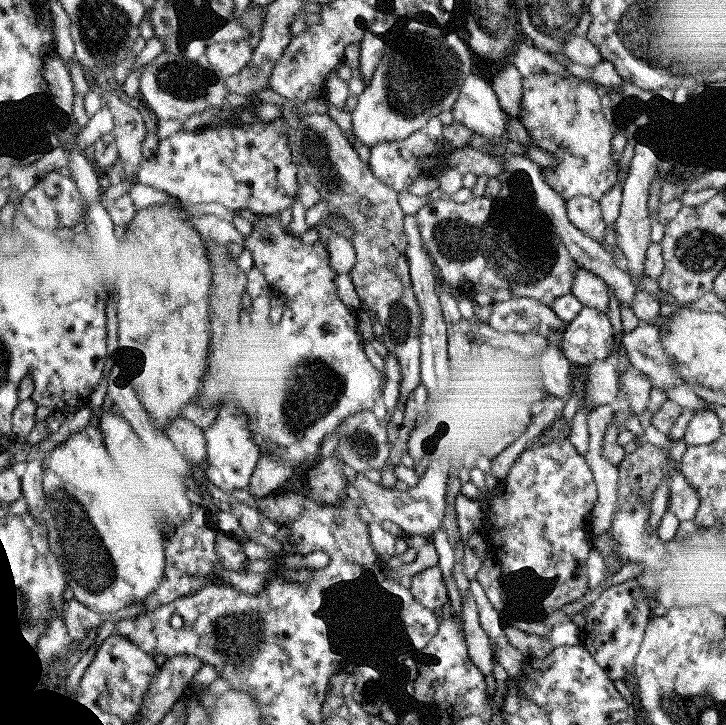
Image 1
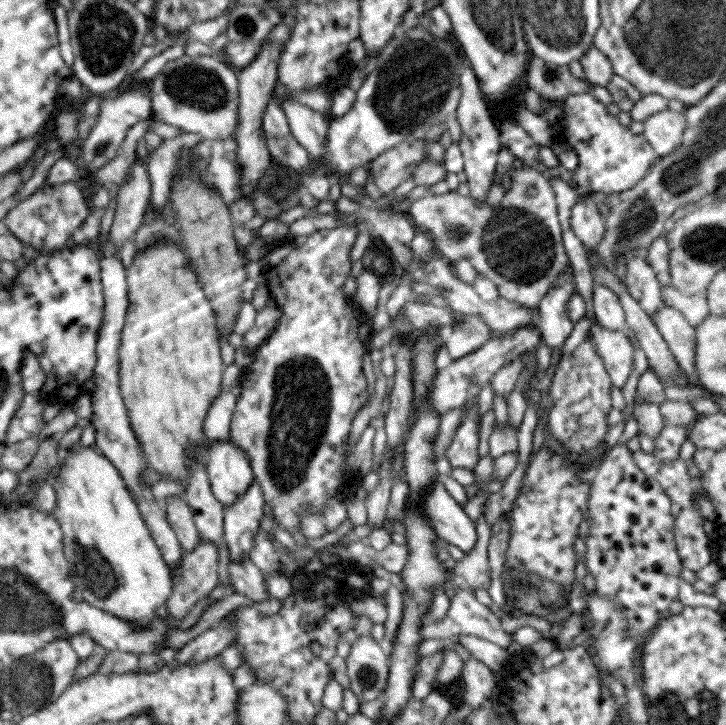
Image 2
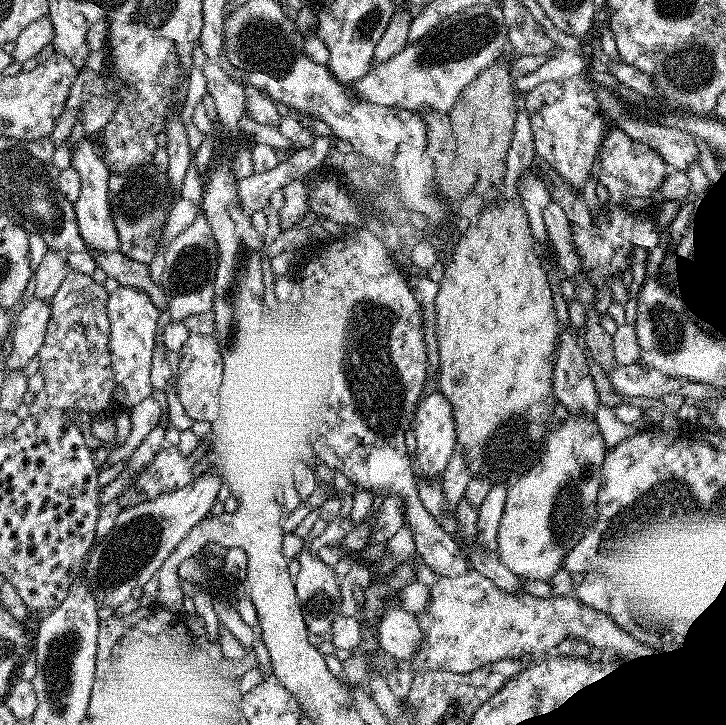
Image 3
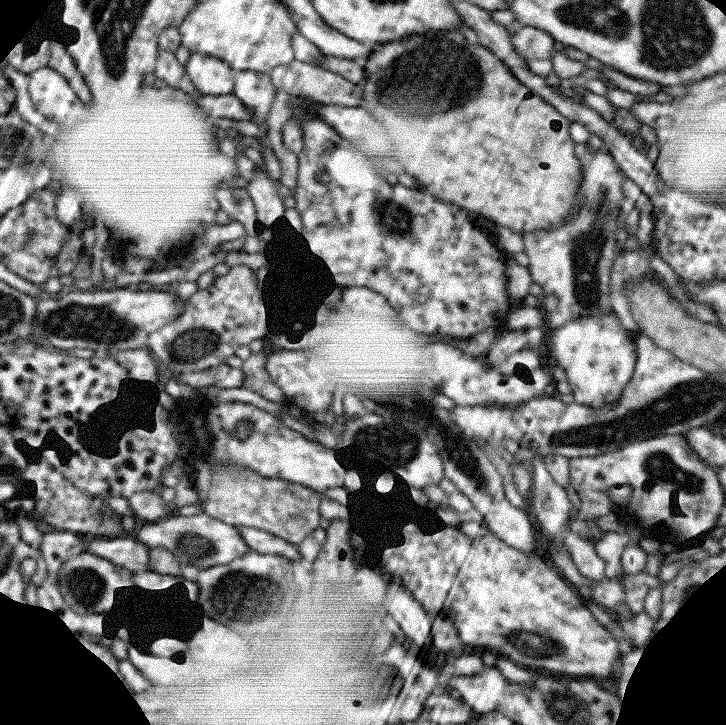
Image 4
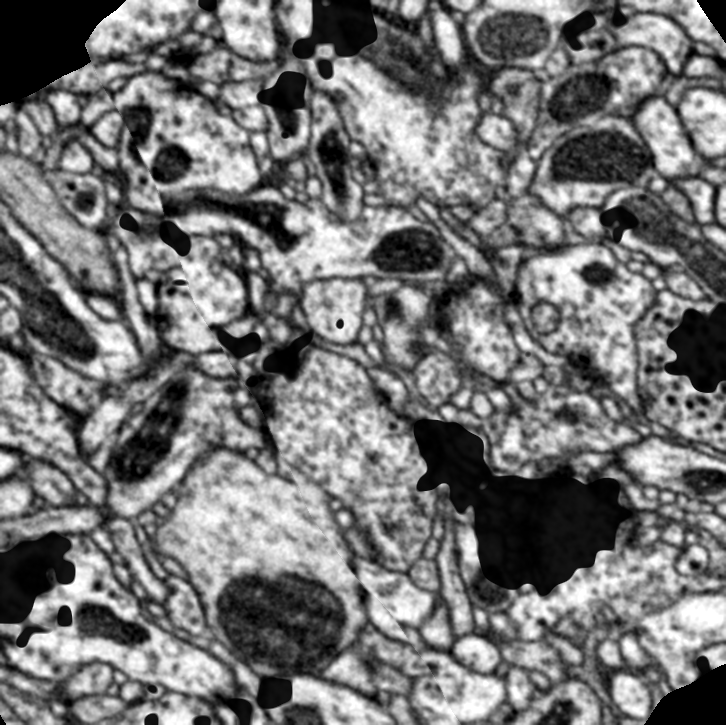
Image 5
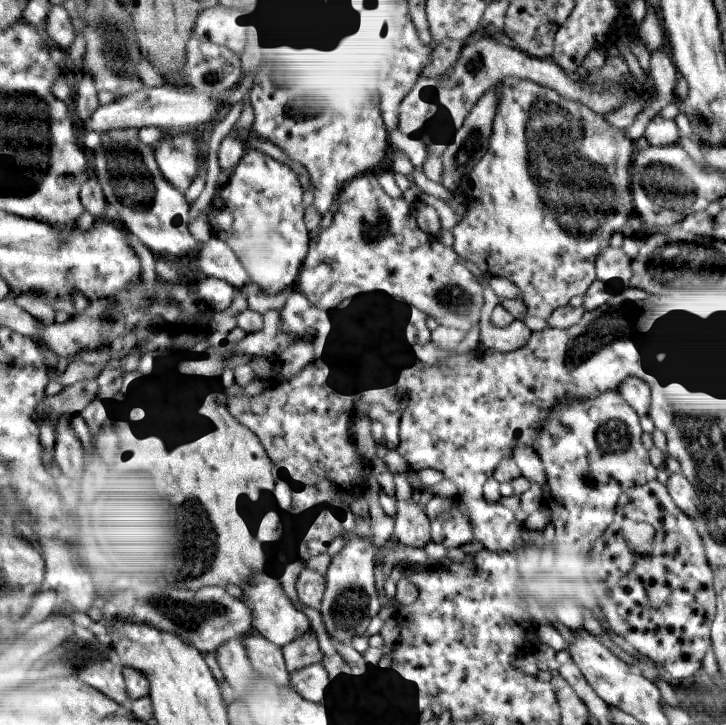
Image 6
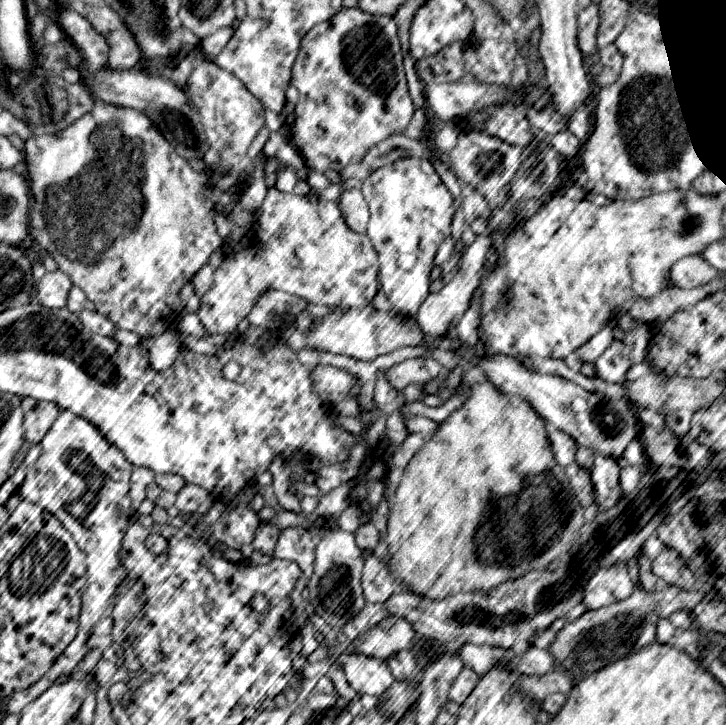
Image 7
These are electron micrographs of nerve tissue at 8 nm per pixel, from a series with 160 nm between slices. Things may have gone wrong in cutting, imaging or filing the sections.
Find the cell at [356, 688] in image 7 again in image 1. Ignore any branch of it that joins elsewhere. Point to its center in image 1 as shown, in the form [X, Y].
[238, 718]

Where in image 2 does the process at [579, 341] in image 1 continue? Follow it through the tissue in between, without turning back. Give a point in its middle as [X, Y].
[612, 347]

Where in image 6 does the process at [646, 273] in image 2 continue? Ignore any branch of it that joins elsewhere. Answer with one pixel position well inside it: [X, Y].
[461, 416]

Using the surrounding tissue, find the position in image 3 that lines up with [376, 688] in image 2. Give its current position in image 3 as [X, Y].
[303, 629]

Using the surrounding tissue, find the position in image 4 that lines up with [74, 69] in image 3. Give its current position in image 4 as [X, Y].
[470, 656]

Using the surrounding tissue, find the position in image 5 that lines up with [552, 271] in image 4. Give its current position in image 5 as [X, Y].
[220, 393]

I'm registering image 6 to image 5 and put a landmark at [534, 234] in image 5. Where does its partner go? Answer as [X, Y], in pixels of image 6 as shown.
[576, 358]

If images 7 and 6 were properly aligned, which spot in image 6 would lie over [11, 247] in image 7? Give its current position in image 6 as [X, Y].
[660, 233]

